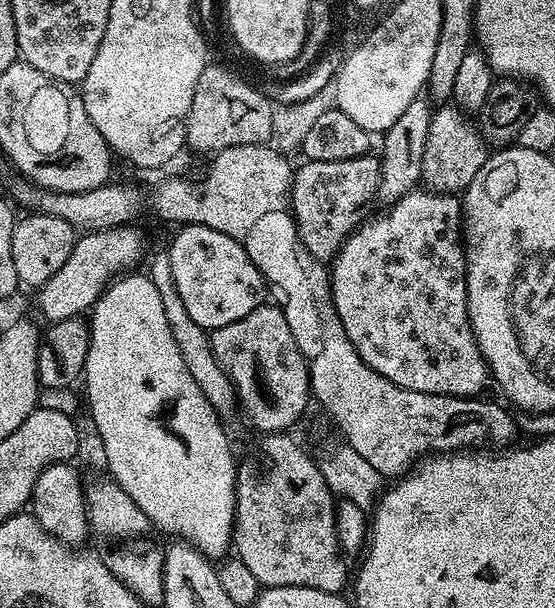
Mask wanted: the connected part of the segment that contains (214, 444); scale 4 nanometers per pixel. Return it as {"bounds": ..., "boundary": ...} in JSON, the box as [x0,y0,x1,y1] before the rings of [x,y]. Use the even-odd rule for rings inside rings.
{"bounds":[81,273,237,561],"boundary":[[[124,273],[112,279],[109,286],[104,289],[99,296],[95,306],[89,312],[89,353],[85,357],[85,369],[81,376],[81,387],[87,390],[86,410],[91,413],[93,421],[97,421],[101,438],[105,443],[105,457],[107,458],[105,467],[110,478],[114,479],[129,497],[145,513],[145,517],[150,521],[152,528],[164,531],[167,535],[175,535],[176,540],[190,543],[196,551],[206,555],[212,561],[219,561],[232,550],[233,528],[235,526],[235,472],[237,470],[237,455],[231,452],[231,443],[227,440],[227,435],[223,432],[220,416],[216,415],[213,405],[201,393],[197,381],[193,381],[193,373],[185,369],[185,357],[181,357],[181,349],[177,349],[177,341],[173,341],[173,329],[169,325],[169,320],[165,317],[165,308],[161,306],[161,293],[157,293],[157,285],[153,285],[150,274],[135,275],[139,273]]]}

